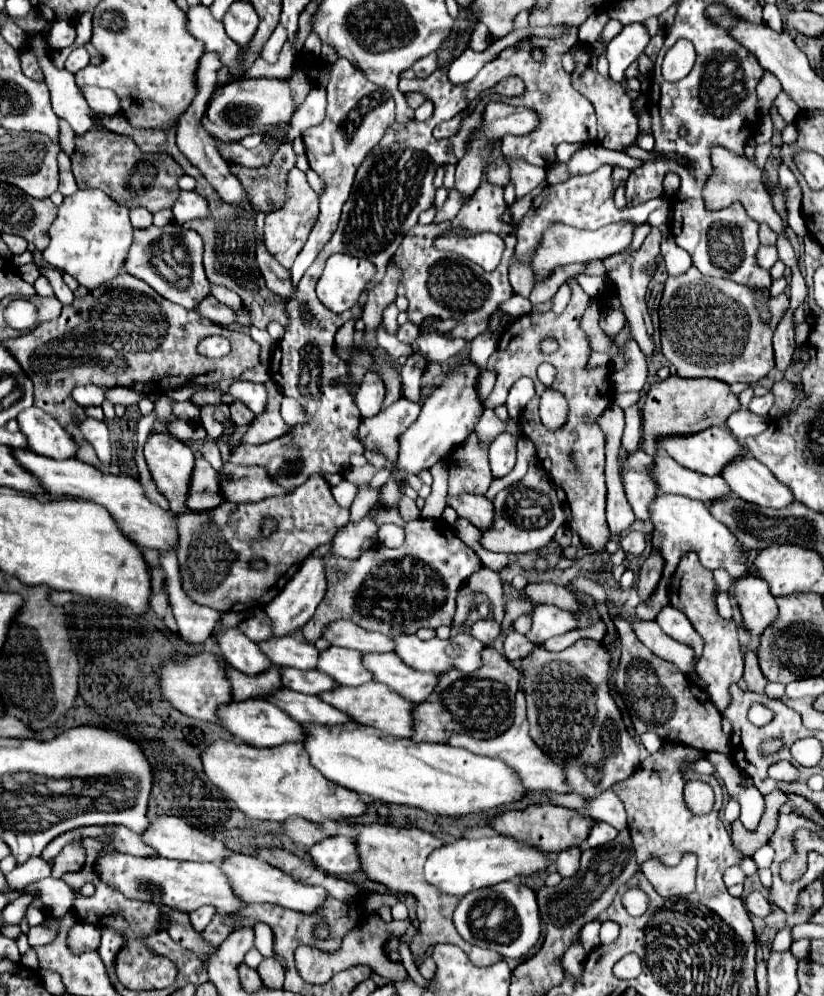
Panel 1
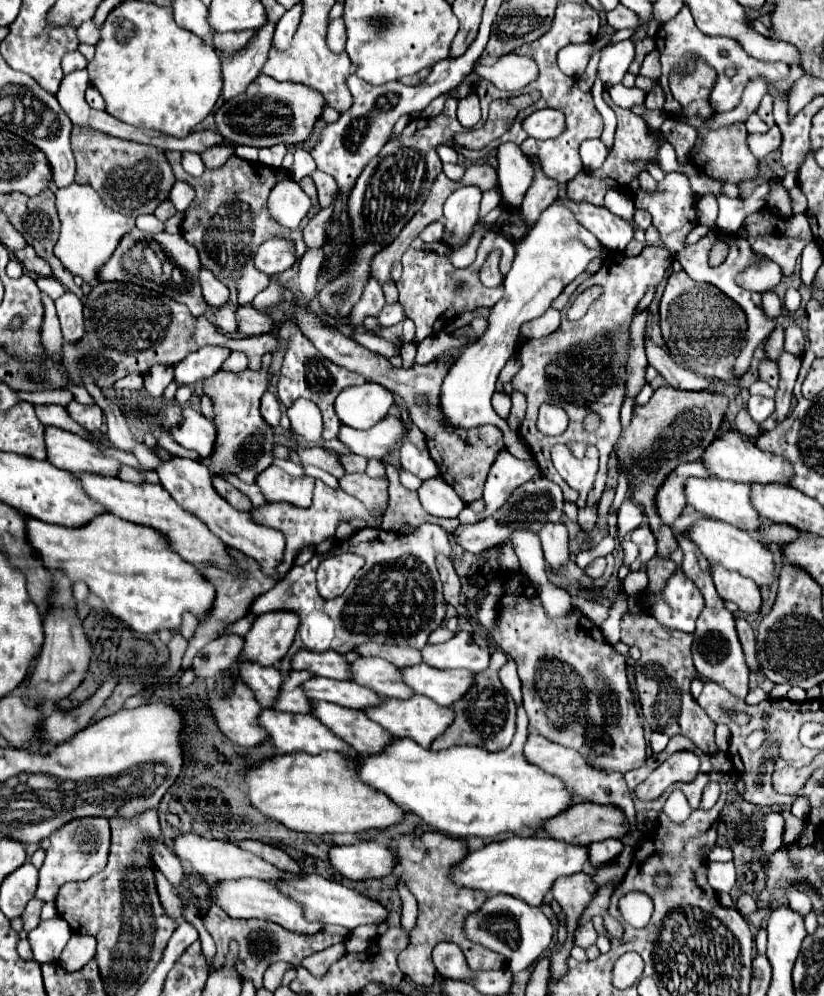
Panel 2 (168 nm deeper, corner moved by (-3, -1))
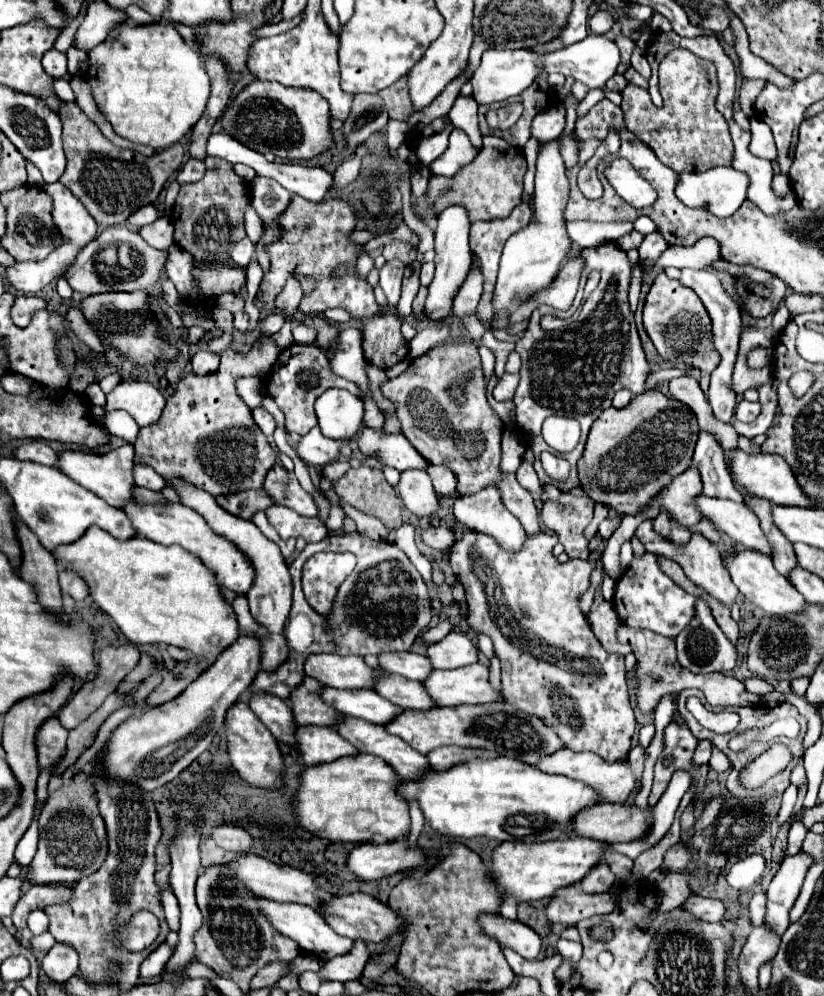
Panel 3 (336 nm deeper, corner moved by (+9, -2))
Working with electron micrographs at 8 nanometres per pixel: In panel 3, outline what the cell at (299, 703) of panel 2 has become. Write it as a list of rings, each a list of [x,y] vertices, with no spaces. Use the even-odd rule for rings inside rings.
[[[304,678],[302,686],[298,686],[292,692],[292,712],[296,718],[296,724],[300,726],[308,726],[308,724],[316,724],[316,726],[334,726],[338,724],[338,720],[342,720],[342,712],[338,712],[336,708],[328,706],[320,694],[326,686],[320,684],[314,678]]]

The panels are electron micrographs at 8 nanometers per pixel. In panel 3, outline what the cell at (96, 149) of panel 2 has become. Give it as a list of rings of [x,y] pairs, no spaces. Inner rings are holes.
[[[62,102],[58,116],[64,126],[62,140],[68,160],[66,172],[62,174],[60,182],[84,204],[84,208],[100,226],[124,224],[132,212],[146,204],[152,204],[170,174],[174,174],[182,166],[184,148],[180,144],[174,144],[150,158],[114,146],[108,138],[104,138],[100,128],[78,108],[76,102]]]

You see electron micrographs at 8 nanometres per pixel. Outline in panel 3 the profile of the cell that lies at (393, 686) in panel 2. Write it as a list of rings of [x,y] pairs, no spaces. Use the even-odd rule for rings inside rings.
[[[382,670],[380,680],[376,682],[376,692],[400,706],[402,710],[430,710],[434,708],[434,700],[426,692],[422,682],[412,682],[396,674],[388,674]]]

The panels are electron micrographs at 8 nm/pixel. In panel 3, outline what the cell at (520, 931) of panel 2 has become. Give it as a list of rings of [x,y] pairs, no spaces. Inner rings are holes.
[[[482,916],[480,922],[488,936],[494,936],[496,940],[500,940],[500,944],[510,946],[526,960],[536,960],[536,956],[540,954],[542,940],[530,926],[522,922],[504,920],[502,916]]]

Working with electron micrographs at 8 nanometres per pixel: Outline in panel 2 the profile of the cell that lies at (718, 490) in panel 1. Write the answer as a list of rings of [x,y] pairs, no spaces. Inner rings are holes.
[[[690,477],[690,479],[686,479],[684,495],[686,495],[688,505],[692,505],[694,509],[698,509],[700,513],[704,513],[708,517],[722,519],[724,523],[730,523],[744,531],[758,531],[760,517],[754,511],[754,507],[750,505],[750,485],[746,485],[746,483],[722,481],[722,479],[714,479],[714,477],[706,477],[706,479]]]

